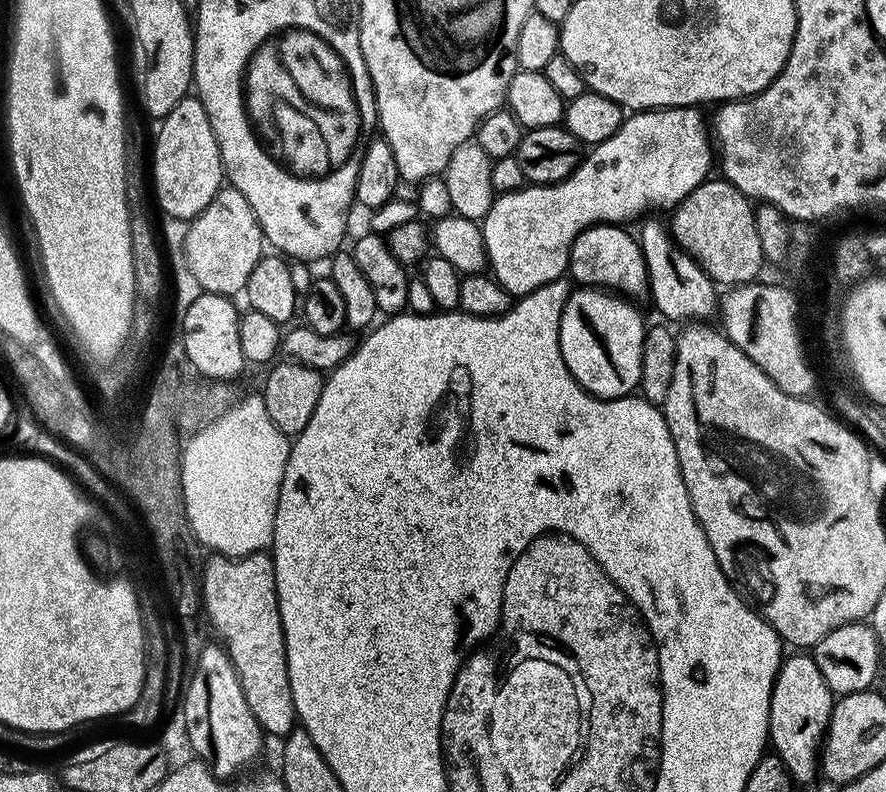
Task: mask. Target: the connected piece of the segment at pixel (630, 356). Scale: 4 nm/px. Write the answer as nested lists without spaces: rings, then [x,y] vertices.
[[[580,286],[569,295],[560,319],[560,349],[570,374],[600,400],[619,400],[640,387],[646,323],[631,299],[603,288]]]

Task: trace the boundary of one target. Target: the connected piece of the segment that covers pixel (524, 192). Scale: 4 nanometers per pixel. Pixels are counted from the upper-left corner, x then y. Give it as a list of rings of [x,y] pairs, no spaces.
[[[699,107],[691,108],[650,108],[647,110],[636,110],[631,113],[629,118],[621,119],[620,128],[610,138],[606,138],[606,142],[595,145],[591,149],[592,152],[583,157],[572,174],[564,180],[558,181],[557,184],[533,184],[519,188],[516,192],[502,192],[493,200],[490,210],[484,216],[482,221],[482,231],[484,234],[484,254],[486,257],[487,267],[490,269],[491,275],[506,289],[512,293],[513,297],[519,298],[527,296],[536,288],[540,288],[544,284],[549,284],[555,280],[561,279],[565,275],[568,267],[568,251],[572,248],[574,238],[582,230],[586,230],[591,224],[618,224],[623,225],[624,220],[632,220],[635,216],[643,217],[645,214],[651,213],[651,208],[668,208],[675,209],[677,204],[681,204],[691,192],[696,189],[699,184],[703,184],[708,172],[714,168],[714,140],[710,135],[709,125],[706,123],[704,116]]]

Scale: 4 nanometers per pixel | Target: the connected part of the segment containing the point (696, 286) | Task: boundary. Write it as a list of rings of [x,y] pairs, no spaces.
[[[654,216],[648,219],[642,222],[645,223],[638,231],[638,239],[647,264],[650,300],[670,320],[692,322],[709,319],[710,315],[713,317],[718,308],[718,288],[715,281],[705,274],[696,260],[678,247],[665,223],[663,225]]]

